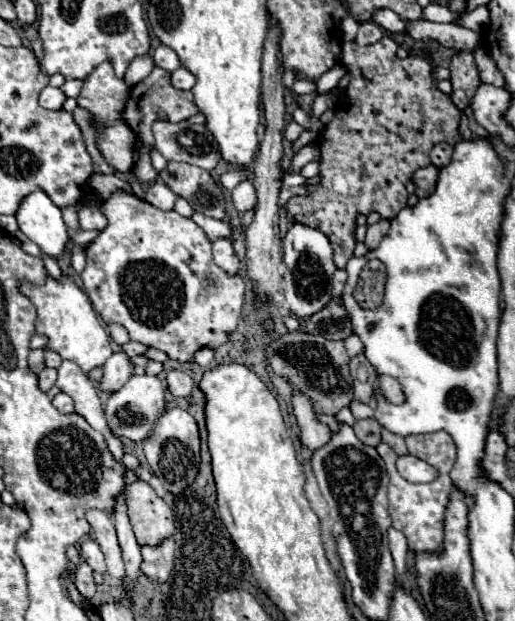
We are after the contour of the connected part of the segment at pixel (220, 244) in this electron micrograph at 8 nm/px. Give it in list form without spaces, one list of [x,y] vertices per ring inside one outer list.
[[[216,239],[212,243],[212,253],[214,253],[214,261],[218,263],[218,267],[222,267],[224,271],[230,271],[230,275],[238,273],[238,257],[232,251],[232,245],[228,239]]]

